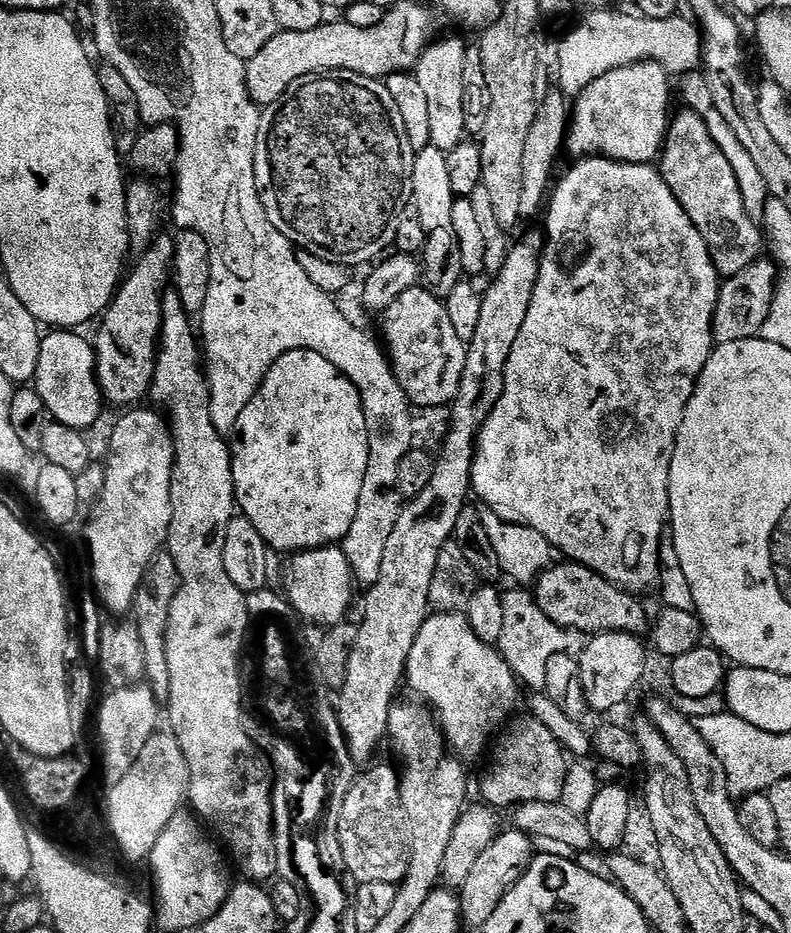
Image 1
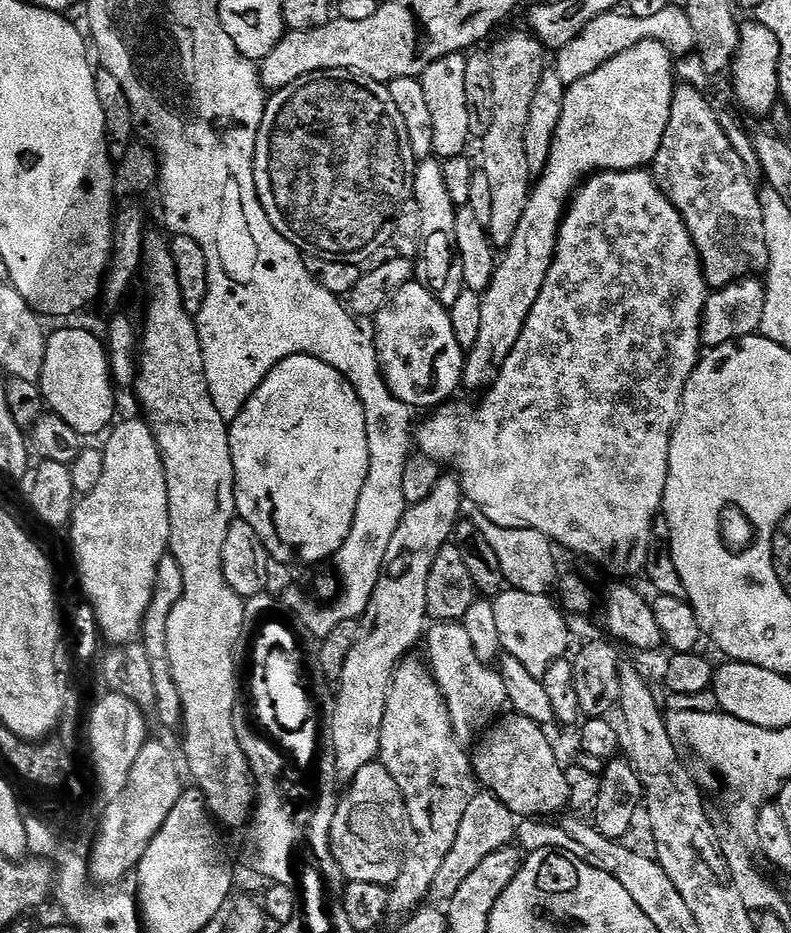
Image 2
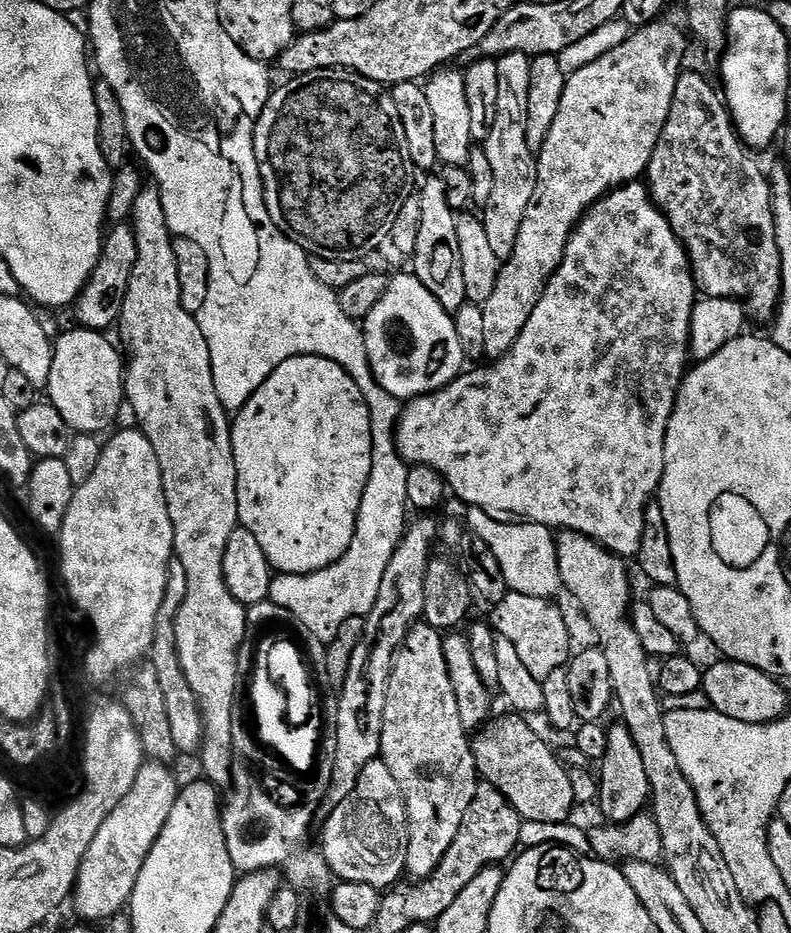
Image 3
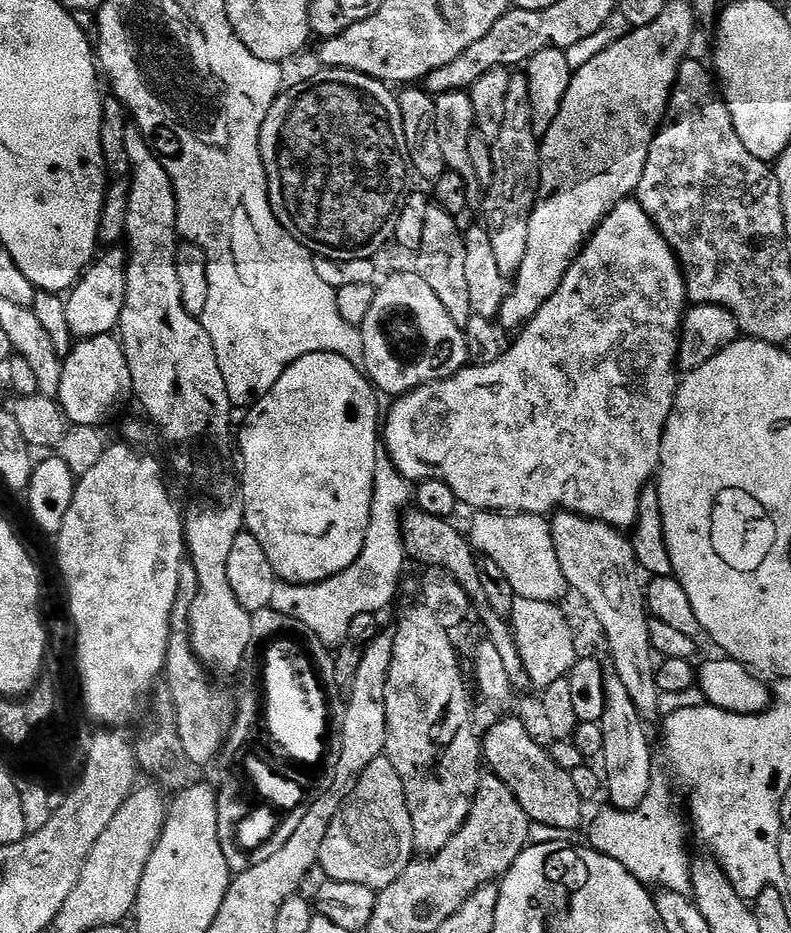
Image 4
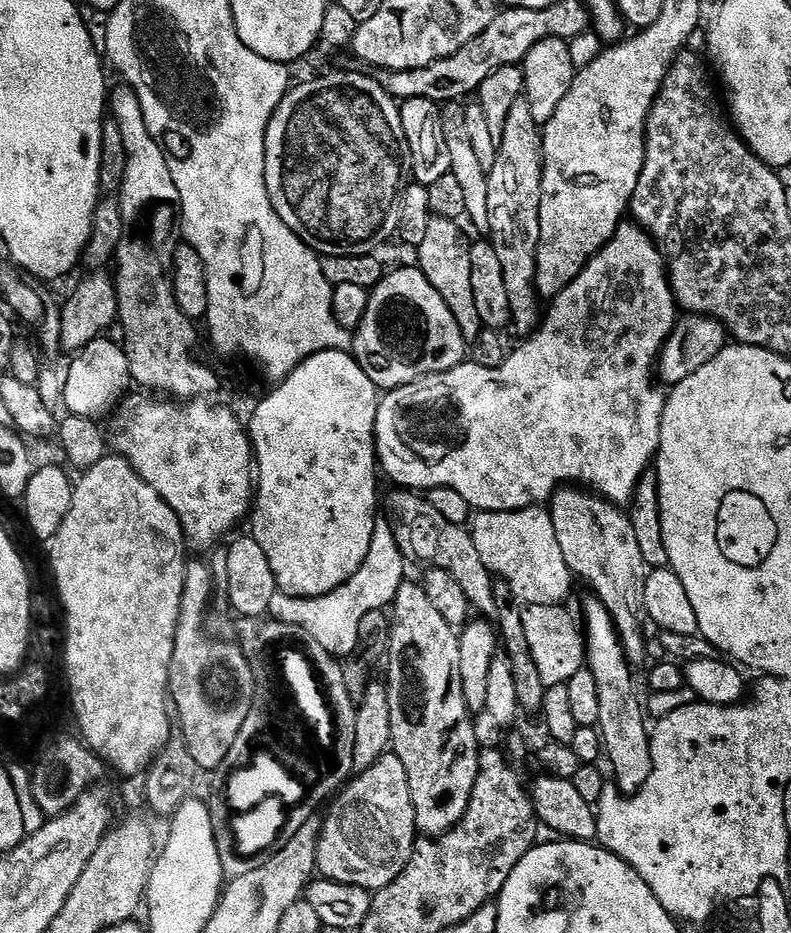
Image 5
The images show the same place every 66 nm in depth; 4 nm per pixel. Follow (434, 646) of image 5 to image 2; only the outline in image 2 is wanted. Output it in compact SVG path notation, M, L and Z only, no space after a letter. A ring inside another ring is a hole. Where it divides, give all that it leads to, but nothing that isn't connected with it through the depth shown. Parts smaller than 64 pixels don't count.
M412 659L401 660L392 676L378 757L394 782L398 782L404 799L406 828L410 833L400 873L388 894L388 912L400 917L417 911L429 899L434 878L438 878L438 870L442 870L442 862L450 852L462 814L478 795L471 755L467 751L464 753L456 737L452 714L436 684L436 677L423 659Z

